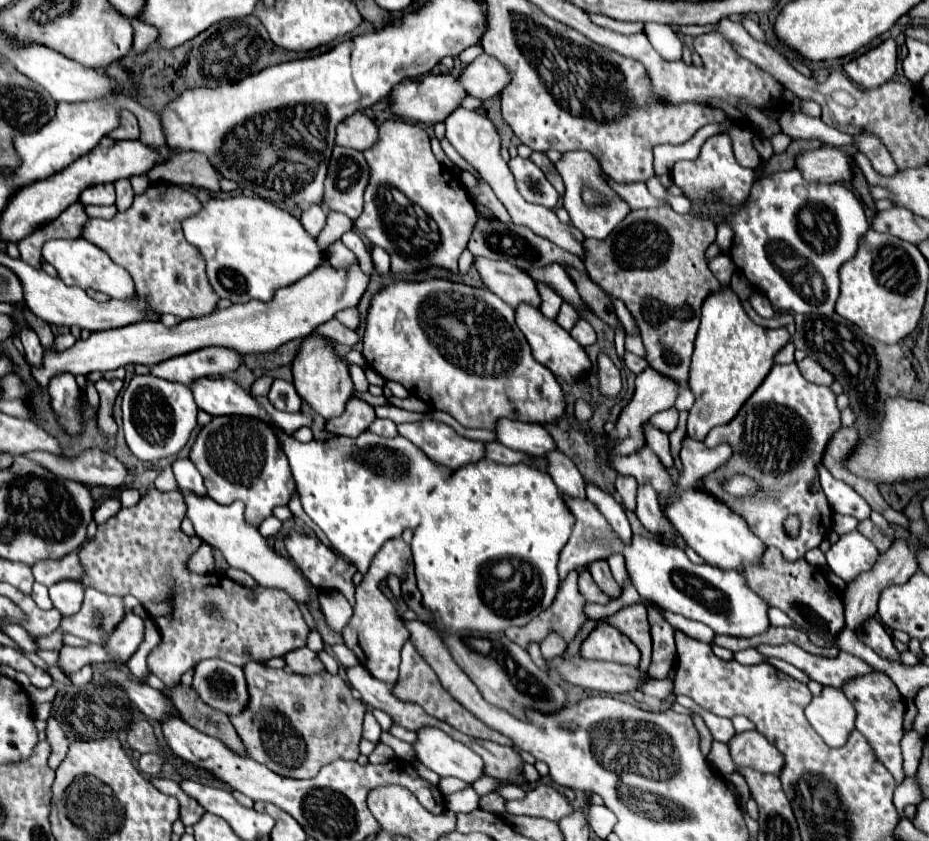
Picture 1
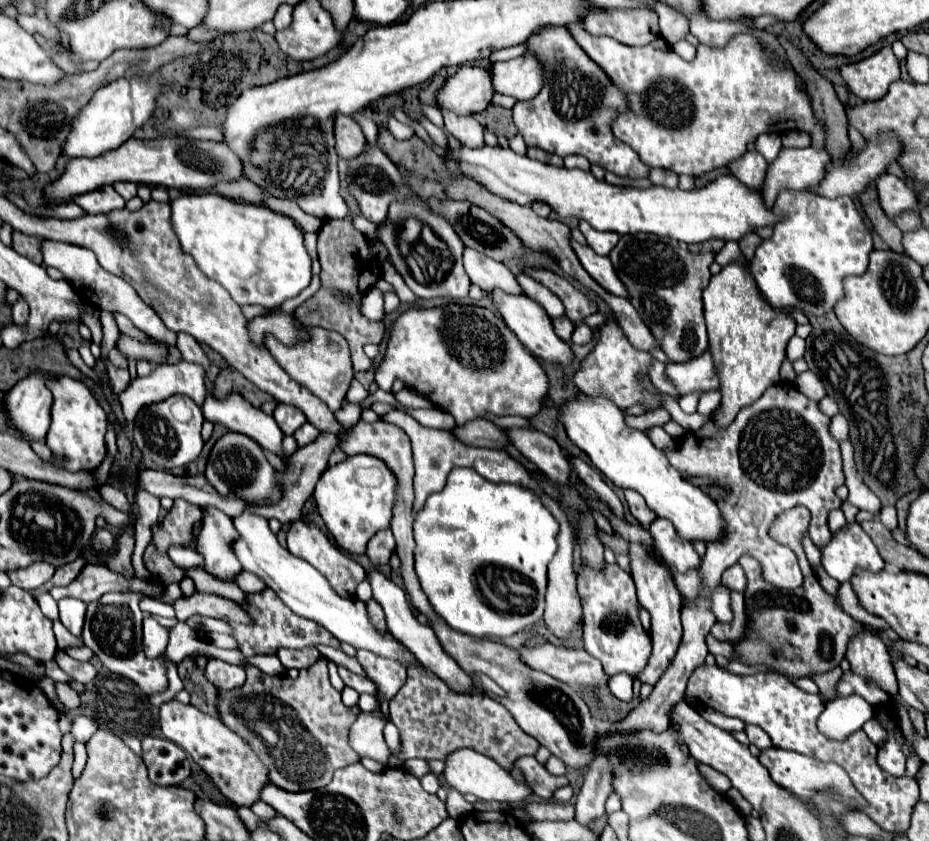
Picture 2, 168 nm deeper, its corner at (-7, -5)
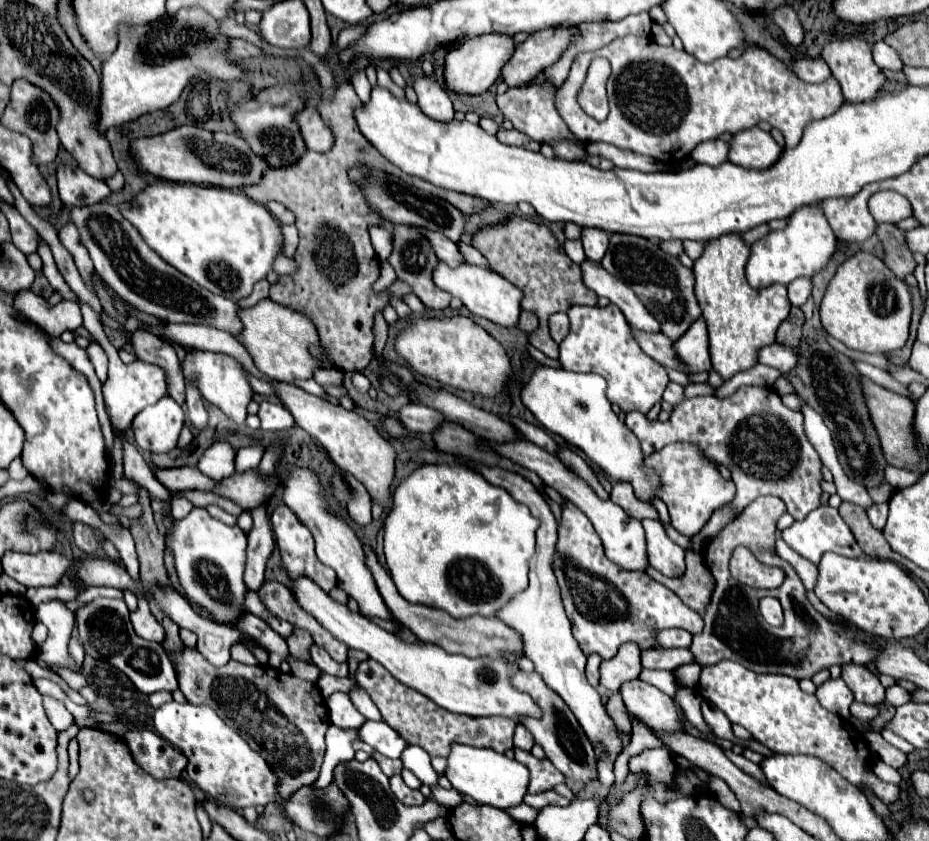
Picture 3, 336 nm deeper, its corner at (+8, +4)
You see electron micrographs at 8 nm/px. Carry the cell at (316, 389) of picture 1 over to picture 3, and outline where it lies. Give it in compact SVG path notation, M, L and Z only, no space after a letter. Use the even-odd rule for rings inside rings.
M262 299L254 307L242 309L240 321L244 323L244 331L240 333L238 341L252 355L258 371L268 375L270 379L294 383L296 379L312 379L314 371L322 369L322 361L310 353L310 347L320 343L320 337L316 325L306 315L282 307L272 299Z

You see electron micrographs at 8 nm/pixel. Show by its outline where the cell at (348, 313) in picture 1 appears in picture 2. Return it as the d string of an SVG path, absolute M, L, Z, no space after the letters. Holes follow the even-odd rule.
M371 288L363 296L361 310L369 320L381 320L383 318L383 292L377 290L377 288Z

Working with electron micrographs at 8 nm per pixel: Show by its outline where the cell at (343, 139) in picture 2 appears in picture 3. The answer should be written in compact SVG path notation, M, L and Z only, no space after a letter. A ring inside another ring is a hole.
M316 107L300 111L300 115L296 115L296 119L298 119L296 123L300 125L300 129L304 131L304 141L308 143L310 151L326 153L332 149L332 143L334 143L332 129L324 123L324 119L320 117Z

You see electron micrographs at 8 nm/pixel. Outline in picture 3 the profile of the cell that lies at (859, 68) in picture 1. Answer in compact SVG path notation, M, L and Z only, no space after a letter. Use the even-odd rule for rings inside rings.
M850 37L850 39L844 39L844 41L832 41L832 43L828 43L824 47L822 59L828 63L832 75L840 83L846 101L854 101L854 103L856 101L858 103L860 101L868 101L868 99L872 99L878 93L878 89L886 81L882 69L872 59L872 47L870 47L870 43L866 43L864 39Z

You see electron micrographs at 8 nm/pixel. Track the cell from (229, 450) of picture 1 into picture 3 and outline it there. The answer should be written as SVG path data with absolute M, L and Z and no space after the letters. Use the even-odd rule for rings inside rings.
M216 441L204 451L202 459L198 461L198 469L210 479L220 481L234 473L236 469L234 459L236 459L234 447L228 441Z

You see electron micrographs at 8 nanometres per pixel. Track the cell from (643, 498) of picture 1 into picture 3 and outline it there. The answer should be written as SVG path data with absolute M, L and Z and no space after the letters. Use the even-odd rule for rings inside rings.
M644 519L642 525L646 531L650 565L668 577L684 575L684 547L680 547L668 537L666 527L660 521Z

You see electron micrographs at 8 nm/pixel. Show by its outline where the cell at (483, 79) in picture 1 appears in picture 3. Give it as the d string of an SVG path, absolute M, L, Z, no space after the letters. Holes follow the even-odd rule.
M542 29L532 35L524 43L514 47L512 57L504 63L500 79L508 87L522 87L536 79L540 71L558 61L564 53L572 37L572 29Z

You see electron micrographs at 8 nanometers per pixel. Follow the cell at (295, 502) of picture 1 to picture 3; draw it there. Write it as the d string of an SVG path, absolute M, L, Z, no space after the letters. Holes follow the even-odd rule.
M194 351L186 355L184 361L184 377L196 379L198 389L206 401L220 407L236 425L242 425L246 419L246 407L252 401L252 389L244 377L244 367L224 353L212 353L212 351Z

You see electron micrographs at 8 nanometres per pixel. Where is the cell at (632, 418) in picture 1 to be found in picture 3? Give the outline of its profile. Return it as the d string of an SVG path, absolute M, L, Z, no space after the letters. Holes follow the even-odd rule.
M696 319L692 327L674 343L674 353L678 361L690 369L690 373L710 371L710 355L708 355L708 333L704 319Z

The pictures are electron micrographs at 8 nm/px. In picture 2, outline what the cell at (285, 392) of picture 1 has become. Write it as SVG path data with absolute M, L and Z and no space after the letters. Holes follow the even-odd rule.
M277 404L273 418L279 424L279 428L283 430L283 434L287 434L287 436L291 436L295 430L299 430L307 422L305 414L299 408L289 406L289 404Z

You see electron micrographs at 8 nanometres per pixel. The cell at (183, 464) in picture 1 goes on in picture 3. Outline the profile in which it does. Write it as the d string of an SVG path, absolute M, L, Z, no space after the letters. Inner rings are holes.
M192 509L192 513L174 523L174 533L168 537L174 551L176 571L186 597L206 611L206 617L216 623L232 623L236 615L246 609L242 605L246 585L242 581L246 561L246 533L240 527L230 527L212 517L206 509Z

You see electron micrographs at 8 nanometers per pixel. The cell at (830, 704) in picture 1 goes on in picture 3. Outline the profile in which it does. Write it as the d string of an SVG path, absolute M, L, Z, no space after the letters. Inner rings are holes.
M828 679L824 685L816 689L816 697L824 709L828 709L834 715L840 715L842 719L850 719L850 703L852 691L848 691L848 685L842 679Z

